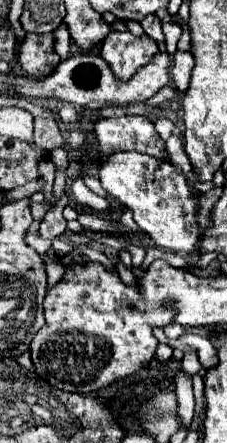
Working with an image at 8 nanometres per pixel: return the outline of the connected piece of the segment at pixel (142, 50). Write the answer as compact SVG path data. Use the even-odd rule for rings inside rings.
M110 32L102 44L100 56L114 70L116 78L132 78L138 66L146 66L158 52L158 44L150 36L134 36L126 32Z

